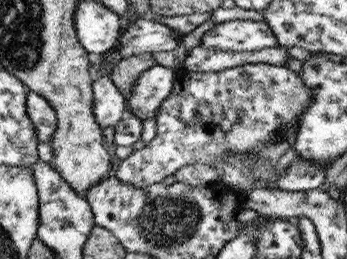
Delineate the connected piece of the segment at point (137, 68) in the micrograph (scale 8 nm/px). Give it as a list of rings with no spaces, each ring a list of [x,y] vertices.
[[[141,53],[123,58],[121,62],[111,68],[112,82],[116,84],[121,92],[124,92],[124,97],[130,99],[130,93],[134,88],[137,78],[151,68],[156,66],[156,61],[151,53]]]

